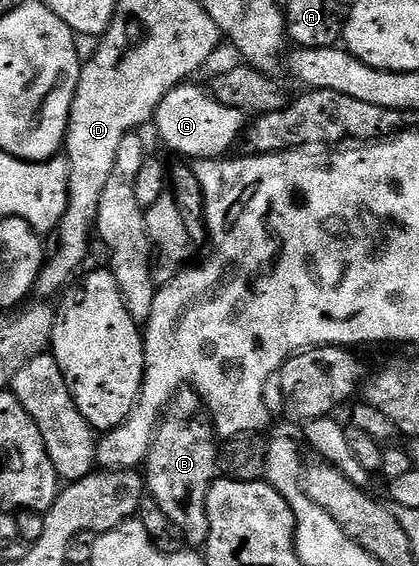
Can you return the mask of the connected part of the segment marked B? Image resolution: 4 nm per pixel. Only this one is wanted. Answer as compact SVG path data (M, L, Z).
M182 413L159 424L150 453L144 462L144 485L153 504L182 532L187 546L202 547L210 538L206 500L210 486L219 476L218 450L214 426L209 420Z

